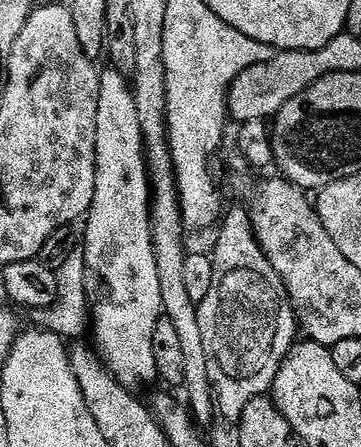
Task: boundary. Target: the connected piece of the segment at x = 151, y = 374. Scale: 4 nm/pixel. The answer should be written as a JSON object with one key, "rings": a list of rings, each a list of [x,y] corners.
{"rings":[[[109,66],[103,67],[100,72],[100,98],[96,102],[96,190],[92,198],[92,206],[85,217],[86,232],[84,228],[84,251],[86,254],[86,270],[91,277],[98,281],[92,284],[92,336],[94,332],[93,347],[101,357],[106,368],[114,375],[126,389],[138,390],[145,384],[155,383],[158,380],[156,358],[152,355],[152,334],[156,331],[156,322],[163,319],[162,299],[160,298],[160,274],[156,274],[156,254],[154,253],[154,239],[150,229],[150,174],[146,166],[146,143],[142,140],[140,130],[140,110],[136,110],[136,98],[131,81],[123,73]]]}

